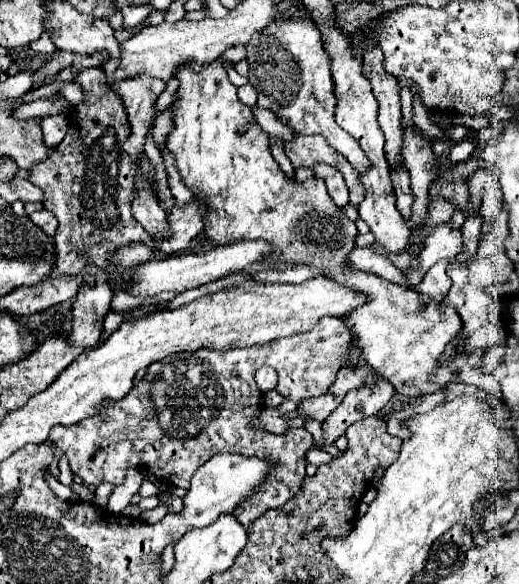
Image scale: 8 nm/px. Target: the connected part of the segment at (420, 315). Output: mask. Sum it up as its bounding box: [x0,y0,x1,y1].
[167,61,477,397]

